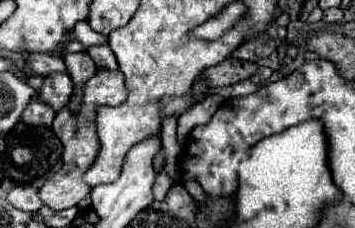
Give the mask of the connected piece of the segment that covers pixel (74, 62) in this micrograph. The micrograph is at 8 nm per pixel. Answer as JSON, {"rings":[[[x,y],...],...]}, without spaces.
{"rings":[[[66,53],[62,59],[66,63],[68,75],[76,85],[82,85],[82,81],[86,81],[86,77],[90,77],[90,73],[94,73],[96,69],[88,53]]]}

